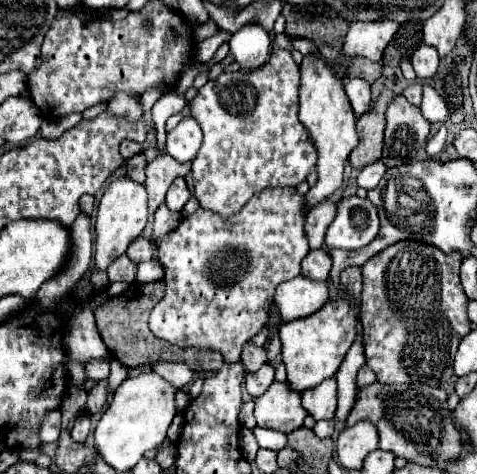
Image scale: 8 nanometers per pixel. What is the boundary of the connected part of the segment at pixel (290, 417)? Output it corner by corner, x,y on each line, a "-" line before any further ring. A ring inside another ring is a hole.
274,382
262,396
254,400
256,424
284,434
294,432
302,426
308,412
300,404
300,394
290,392
286,382

